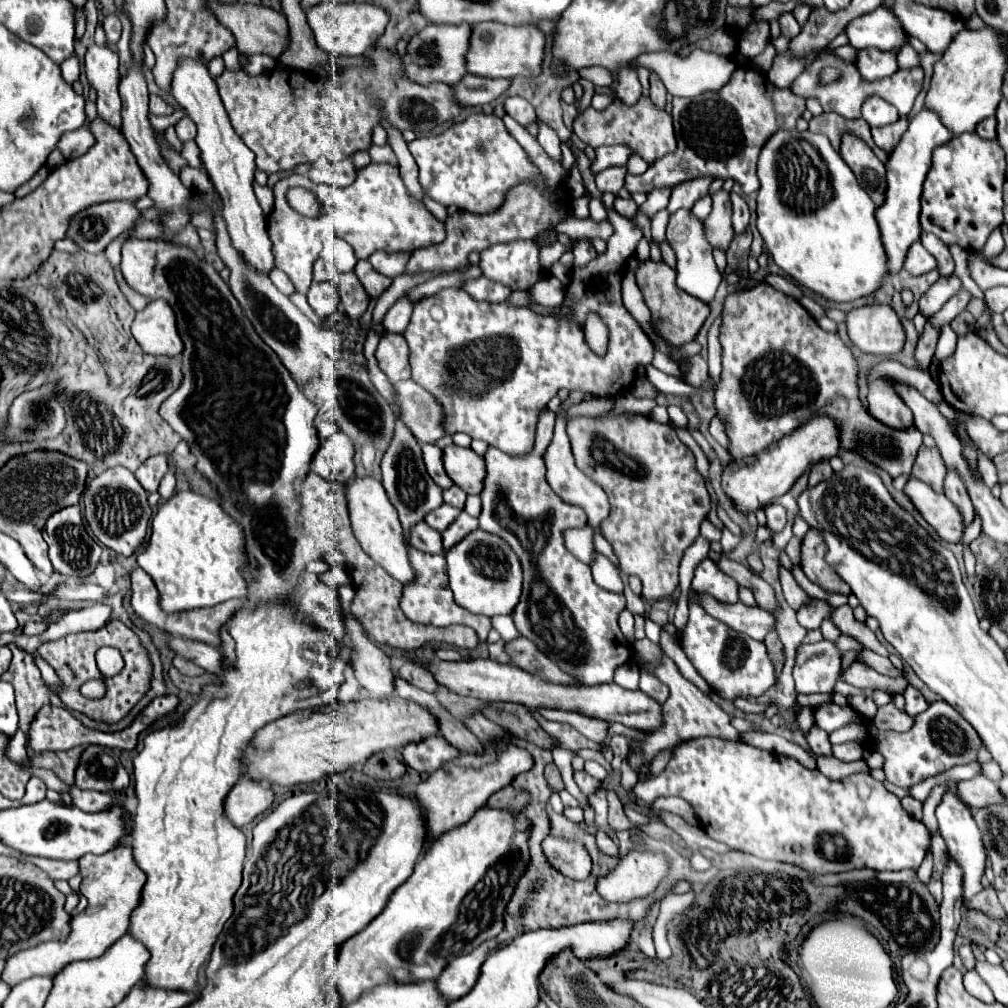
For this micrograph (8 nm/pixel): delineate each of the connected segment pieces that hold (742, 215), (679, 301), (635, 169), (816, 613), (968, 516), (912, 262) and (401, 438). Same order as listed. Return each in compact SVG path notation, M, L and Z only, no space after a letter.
M730 192L730 198L732 198L732 208L734 208L734 216L732 216L734 232L736 234L742 234L748 228L750 212L748 212L748 206L746 206L744 198L740 198L736 192Z
M646 260L640 262L640 266L636 268L636 282L644 294L644 302L652 314L652 324L656 326L658 334L670 342L674 348L684 346L686 342L692 342L698 334L698 330L702 328L704 320L710 314L710 308L696 300L694 296L688 296L686 292L680 292L680 288L676 288L676 270L666 266L664 262L654 262L654 260Z
M632 154L630 160L628 160L628 172L630 174L642 174L642 172L648 170L648 166L650 164L642 156L638 156L638 154Z
M812 600L808 606L802 606L798 610L798 622L806 630L814 630L822 624L822 620L826 620L830 616L830 612L832 612L832 608L826 602Z
M948 468L948 472L946 472L944 494L946 494L952 502L956 502L956 506L958 506L960 512L964 514L966 524L970 524L972 518L974 518L974 508L972 508L972 502L970 502L970 498L968 498L966 484L964 484L962 476L958 474L958 470L954 470L954 468Z
M914 242L906 254L906 262L904 262L904 268L914 274L914 276L920 276L920 274L926 274L930 270L936 268L936 260L934 256L930 256L930 252L920 244L920 242Z
M396 420L394 440L382 458L382 486L388 494L388 500L398 510L406 536L408 536L408 524L416 524L416 522L424 520L424 516L432 508L438 508L442 504L442 490L436 488L436 484L432 484L432 478L428 476L428 472L424 468L420 444L412 436L412 432L408 432L408 428L404 428L404 424L400 424L400 420Z

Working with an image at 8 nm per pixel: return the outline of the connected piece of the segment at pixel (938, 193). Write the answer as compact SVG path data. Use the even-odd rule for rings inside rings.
M974 134L954 136L932 154L932 166L924 180L920 228L932 232L946 244L958 244L968 252L980 252L990 232L1004 222L1002 186L1006 182L1006 160L998 140L980 140Z

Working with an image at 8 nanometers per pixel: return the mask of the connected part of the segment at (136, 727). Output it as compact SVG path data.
M166 694L166 696L158 696L154 698L138 716L136 720L120 730L120 732L96 732L92 728L86 728L68 708L60 708L60 706L42 706L38 710L38 714L34 716L34 722L30 724L30 732L28 732L28 740L26 744L36 750L38 754L42 750L70 750L74 746L86 746L86 744L102 744L102 746L108 746L108 748L122 748L122 750L134 750L136 746L136 740L138 740L138 734L142 730L146 730L156 718L172 712L178 704L178 696L172 696L172 694Z

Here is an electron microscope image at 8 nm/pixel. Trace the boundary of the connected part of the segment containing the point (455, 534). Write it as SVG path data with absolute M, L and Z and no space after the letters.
M460 512L460 516L442 532L442 544L444 544L444 550L452 548L456 542L460 542L468 532L476 530L478 528L478 520L468 516L466 512Z

